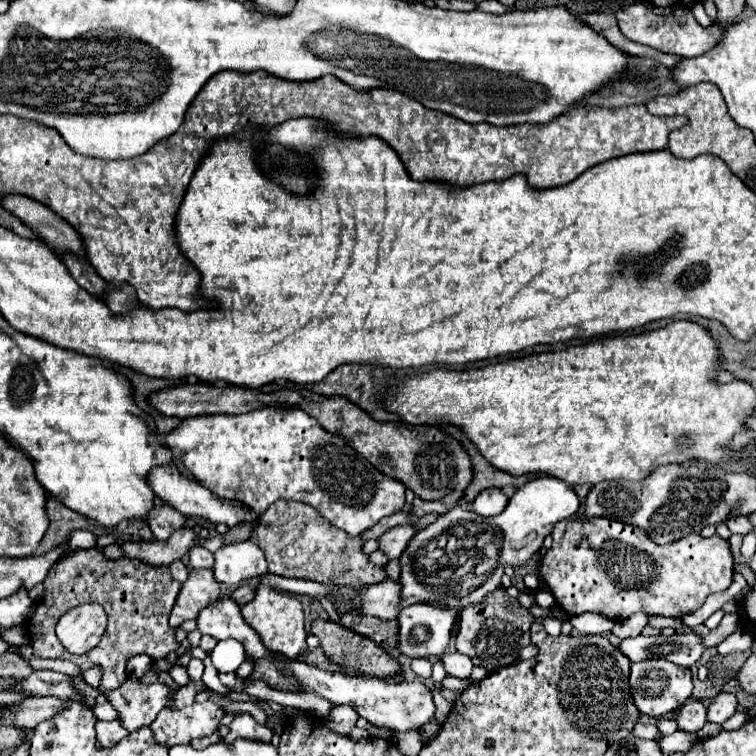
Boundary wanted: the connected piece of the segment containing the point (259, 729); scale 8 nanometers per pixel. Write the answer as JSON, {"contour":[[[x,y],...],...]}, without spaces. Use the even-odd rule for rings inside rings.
{"contour":[[[240,713],[240,715],[230,723],[230,733],[228,733],[226,741],[232,743],[232,741],[238,739],[238,737],[266,743],[266,741],[272,741],[274,733],[272,733],[272,729],[268,729],[268,727],[264,727],[264,725],[258,725],[252,715]]]}

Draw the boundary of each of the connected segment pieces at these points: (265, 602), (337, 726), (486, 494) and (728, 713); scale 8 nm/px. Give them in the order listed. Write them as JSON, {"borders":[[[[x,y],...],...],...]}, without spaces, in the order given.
{"borders":[[[[260,583],[256,587],[254,599],[242,607],[242,617],[248,625],[252,625],[256,629],[256,633],[262,637],[264,645],[272,651],[278,651],[282,655],[288,655],[290,659],[296,659],[308,649],[306,631],[304,631],[304,611],[296,597],[276,593],[276,589]]],[[[350,705],[334,707],[328,717],[320,719],[320,723],[324,723],[324,727],[328,727],[330,731],[336,731],[338,735],[348,735],[350,729],[356,725],[356,721],[358,721],[358,715]]],[[[492,487],[492,489],[482,491],[472,501],[472,511],[482,515],[482,517],[494,517],[506,509],[506,503],[508,503],[508,497],[500,489]]],[[[720,693],[714,703],[708,707],[708,721],[712,723],[724,723],[726,719],[730,719],[736,713],[738,707],[738,699],[732,693]]]]}

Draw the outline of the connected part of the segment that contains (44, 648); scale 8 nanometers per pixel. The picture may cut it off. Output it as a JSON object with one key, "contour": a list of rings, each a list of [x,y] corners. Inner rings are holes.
{"contour":[[[96,547],[76,549],[54,563],[44,581],[44,589],[46,595],[38,603],[32,619],[28,621],[28,635],[34,647],[34,655],[68,659],[76,663],[82,671],[100,665],[104,669],[104,677],[100,681],[104,691],[118,689],[128,679],[126,659],[130,655],[147,654],[152,657],[152,661],[158,661],[178,649],[178,643],[174,639],[176,629],[168,625],[168,615],[180,591],[180,583],[172,579],[166,565],[152,567],[126,557],[110,561],[104,559],[104,555]],[[72,575],[76,577],[72,579]],[[80,603],[98,603],[108,613],[108,627],[104,639],[100,639],[100,643],[92,651],[88,651],[88,655],[68,653],[54,633],[58,619],[72,607],[78,607]]]}

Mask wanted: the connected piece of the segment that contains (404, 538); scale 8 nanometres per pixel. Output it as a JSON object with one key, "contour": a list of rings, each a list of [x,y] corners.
{"contour":[[[412,525],[392,527],[378,539],[378,549],[384,551],[390,561],[398,559],[400,553],[406,549],[408,541],[412,539],[412,535],[414,535],[414,527]]]}

